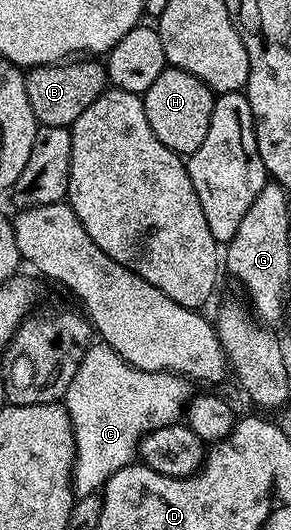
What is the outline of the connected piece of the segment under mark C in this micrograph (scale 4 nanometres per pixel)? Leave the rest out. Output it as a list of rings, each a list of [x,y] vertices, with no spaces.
[[[102,343],[91,344],[77,367],[73,383],[69,383],[65,398],[67,413],[75,429],[75,469],[71,473],[71,484],[75,487],[76,498],[99,493],[114,473],[132,464],[136,460],[139,440],[144,433],[157,427],[176,424],[184,416],[187,403],[193,396],[193,389],[190,387],[192,388],[188,378],[180,377],[178,373],[141,371],[125,363],[125,359],[121,359],[121,355],[117,355],[117,351],[109,346]]]

